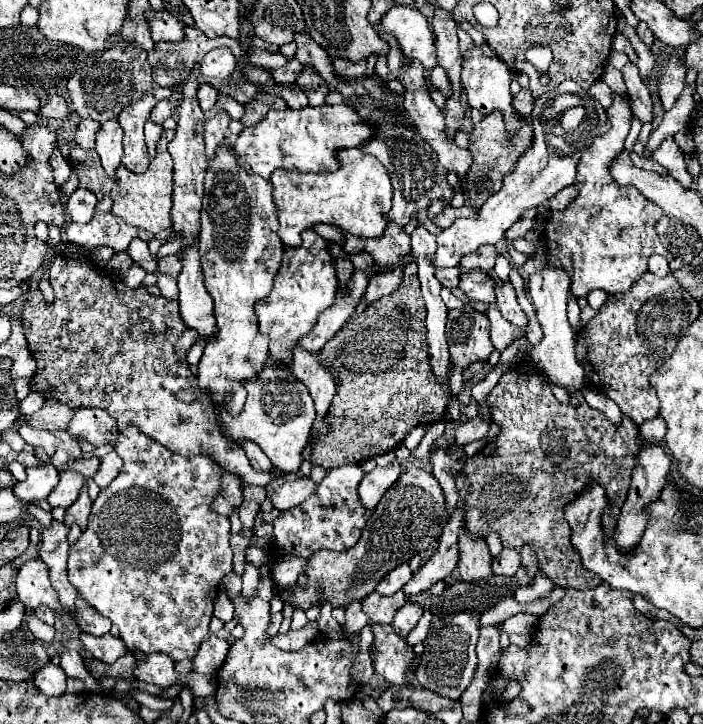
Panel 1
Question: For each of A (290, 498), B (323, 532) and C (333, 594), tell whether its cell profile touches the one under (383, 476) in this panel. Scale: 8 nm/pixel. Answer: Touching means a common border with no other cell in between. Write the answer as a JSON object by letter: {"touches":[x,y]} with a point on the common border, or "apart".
{"A":"apart","B":{"touches":[359,498]},"C":{"touches":[387,489]}}

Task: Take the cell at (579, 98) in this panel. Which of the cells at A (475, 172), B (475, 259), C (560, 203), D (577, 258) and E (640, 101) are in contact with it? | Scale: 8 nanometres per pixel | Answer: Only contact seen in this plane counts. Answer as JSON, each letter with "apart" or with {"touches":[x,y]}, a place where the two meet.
{"A":{"touches":[513,168]},"B":{"touches":[474,251]},"C":{"touches":[559,191]},"D":{"touches":[579,159]},"E":"apart"}

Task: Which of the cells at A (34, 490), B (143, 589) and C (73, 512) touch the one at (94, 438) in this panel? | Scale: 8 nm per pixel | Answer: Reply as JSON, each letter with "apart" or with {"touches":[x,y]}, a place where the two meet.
{"A":"apart","B":{"touches":[117,439]},"C":"apart"}

